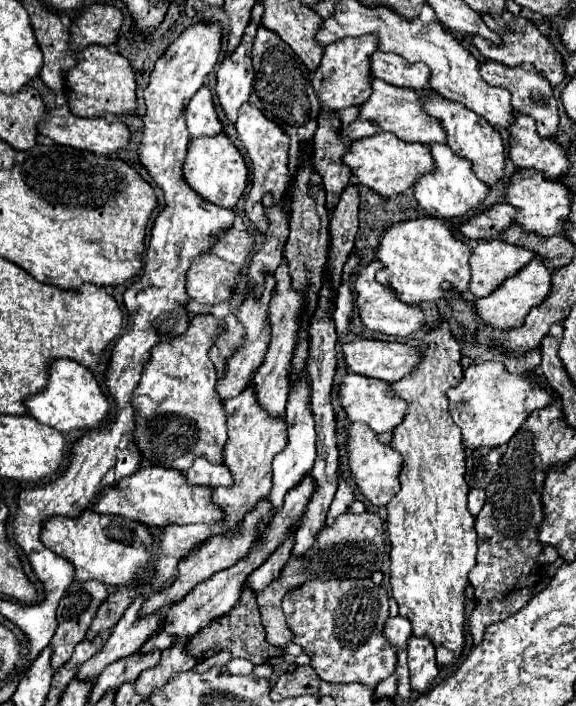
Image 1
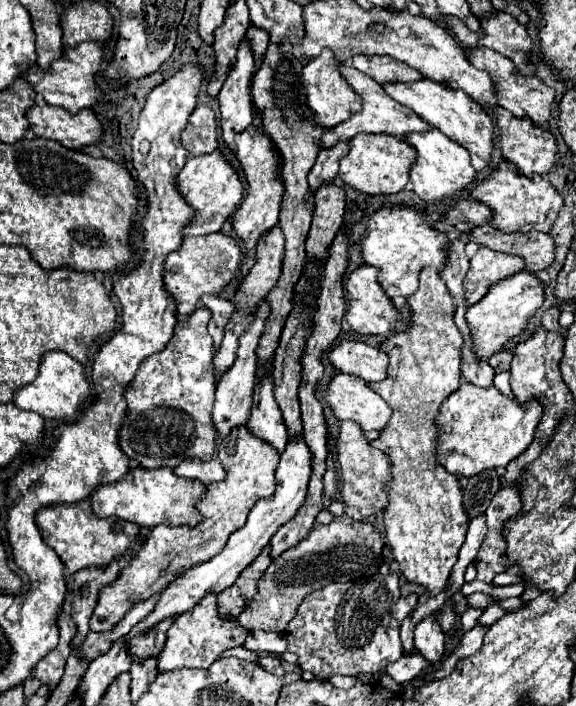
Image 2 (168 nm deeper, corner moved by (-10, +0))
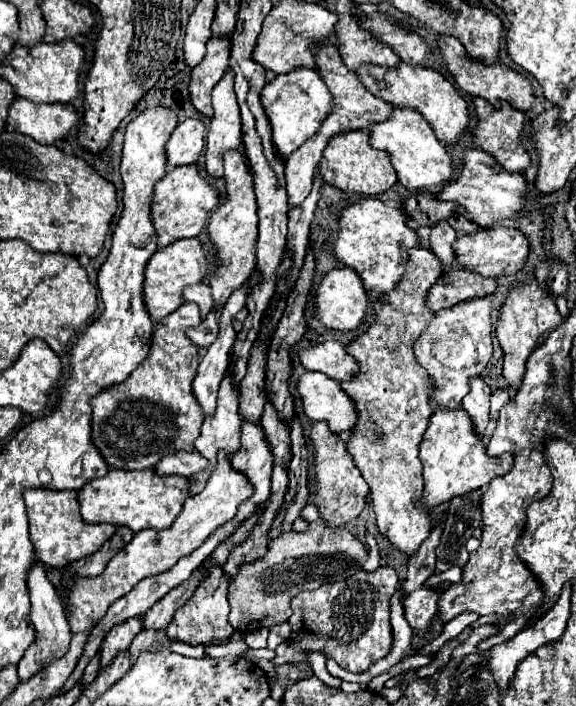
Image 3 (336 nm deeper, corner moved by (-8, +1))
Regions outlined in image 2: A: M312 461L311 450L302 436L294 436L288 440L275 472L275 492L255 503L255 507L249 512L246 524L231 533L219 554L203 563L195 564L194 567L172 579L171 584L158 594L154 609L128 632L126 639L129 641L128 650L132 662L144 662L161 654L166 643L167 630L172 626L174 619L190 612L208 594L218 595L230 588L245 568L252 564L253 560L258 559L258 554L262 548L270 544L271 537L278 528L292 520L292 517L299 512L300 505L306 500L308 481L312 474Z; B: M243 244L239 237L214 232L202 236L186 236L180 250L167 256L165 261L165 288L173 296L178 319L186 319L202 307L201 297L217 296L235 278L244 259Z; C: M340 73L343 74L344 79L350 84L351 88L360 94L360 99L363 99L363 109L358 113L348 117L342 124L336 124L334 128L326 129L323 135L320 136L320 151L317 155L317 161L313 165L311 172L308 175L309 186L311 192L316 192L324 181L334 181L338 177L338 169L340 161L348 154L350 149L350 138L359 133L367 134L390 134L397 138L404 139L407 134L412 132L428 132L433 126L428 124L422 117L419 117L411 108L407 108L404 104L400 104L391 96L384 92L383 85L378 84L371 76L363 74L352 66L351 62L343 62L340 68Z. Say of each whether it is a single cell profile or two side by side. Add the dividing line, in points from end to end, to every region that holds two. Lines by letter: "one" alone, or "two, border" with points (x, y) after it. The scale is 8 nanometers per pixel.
A: two, border (173, 619), (163, 619), (148, 631), (138, 635), (129, 642)
B: one
C: two, border (349, 139), (347, 138), (332, 146), (321, 148)

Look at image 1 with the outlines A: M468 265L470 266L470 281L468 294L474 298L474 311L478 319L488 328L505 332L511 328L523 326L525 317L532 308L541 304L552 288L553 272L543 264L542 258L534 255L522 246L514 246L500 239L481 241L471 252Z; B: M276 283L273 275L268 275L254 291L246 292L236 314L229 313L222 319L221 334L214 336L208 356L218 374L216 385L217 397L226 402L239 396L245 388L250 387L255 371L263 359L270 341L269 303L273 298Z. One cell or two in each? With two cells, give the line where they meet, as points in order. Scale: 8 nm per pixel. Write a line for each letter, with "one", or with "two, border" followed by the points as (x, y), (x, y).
A: two, border (535, 257), (515, 273), (505, 278), (486, 295), (474, 299)
B: two, border (236, 314), (236, 318), (244, 328), (243, 339), (224, 361), (224, 367), (219, 376)

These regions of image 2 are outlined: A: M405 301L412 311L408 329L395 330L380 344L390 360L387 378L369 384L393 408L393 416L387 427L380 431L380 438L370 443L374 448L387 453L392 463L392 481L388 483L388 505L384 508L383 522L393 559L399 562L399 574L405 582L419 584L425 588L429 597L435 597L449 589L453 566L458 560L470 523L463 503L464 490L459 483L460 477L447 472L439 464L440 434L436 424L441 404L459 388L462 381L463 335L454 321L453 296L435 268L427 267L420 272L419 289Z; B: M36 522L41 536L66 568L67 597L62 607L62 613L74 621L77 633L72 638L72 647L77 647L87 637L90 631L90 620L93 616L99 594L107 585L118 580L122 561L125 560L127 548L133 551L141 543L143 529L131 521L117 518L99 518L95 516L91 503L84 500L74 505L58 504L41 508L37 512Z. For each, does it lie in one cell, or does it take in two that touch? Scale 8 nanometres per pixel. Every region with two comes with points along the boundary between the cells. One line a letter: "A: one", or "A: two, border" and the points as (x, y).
A: one
B: two, border (122, 560), (119, 558), (114, 559), (103, 567), (84, 567), (66, 575)

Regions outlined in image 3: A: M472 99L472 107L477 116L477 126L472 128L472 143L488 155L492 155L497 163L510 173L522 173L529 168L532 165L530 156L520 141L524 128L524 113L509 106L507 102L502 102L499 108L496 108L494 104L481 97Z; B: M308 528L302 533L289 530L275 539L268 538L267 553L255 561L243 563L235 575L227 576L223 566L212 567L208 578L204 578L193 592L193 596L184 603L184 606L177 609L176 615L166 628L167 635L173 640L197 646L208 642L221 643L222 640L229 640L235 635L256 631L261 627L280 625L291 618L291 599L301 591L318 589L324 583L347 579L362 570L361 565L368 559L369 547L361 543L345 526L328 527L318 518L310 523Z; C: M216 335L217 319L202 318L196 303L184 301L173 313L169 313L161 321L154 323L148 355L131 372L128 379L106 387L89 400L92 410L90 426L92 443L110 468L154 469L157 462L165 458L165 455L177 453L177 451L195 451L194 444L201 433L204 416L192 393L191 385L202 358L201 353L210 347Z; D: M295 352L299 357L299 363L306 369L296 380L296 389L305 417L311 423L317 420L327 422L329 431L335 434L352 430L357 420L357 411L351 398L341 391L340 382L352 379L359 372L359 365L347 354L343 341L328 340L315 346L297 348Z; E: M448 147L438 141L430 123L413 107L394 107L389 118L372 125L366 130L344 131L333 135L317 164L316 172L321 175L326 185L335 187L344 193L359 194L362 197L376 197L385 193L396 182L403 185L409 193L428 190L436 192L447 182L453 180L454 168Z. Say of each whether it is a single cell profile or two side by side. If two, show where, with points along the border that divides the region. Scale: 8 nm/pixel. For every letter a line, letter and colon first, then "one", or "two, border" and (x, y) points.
A: one
B: two, border (230, 576), (227, 585), (229, 605), (227, 619), (228, 624), (237, 634)
C: two, border (202, 318), (197, 326), (191, 327), (186, 332), (186, 336), (200, 353)
D: two, border (306, 370), (323, 372), (330, 378), (340, 381)
E: two, border (366, 130), (368, 144), (373, 148), (382, 150), (389, 157), (389, 162), (398, 181)

